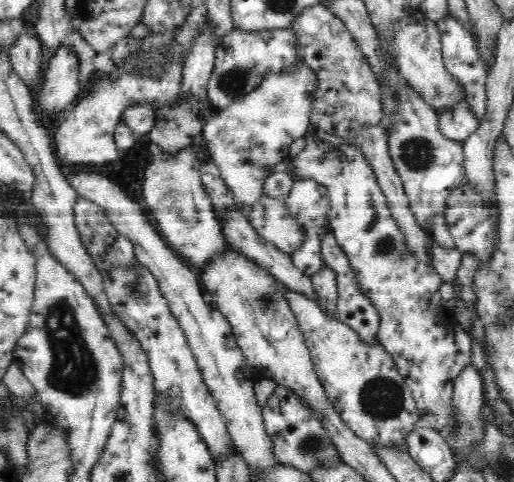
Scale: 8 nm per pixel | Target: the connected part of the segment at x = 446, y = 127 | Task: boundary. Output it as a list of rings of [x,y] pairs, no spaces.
[[[462,86],[461,91],[463,91],[463,96],[461,96],[459,104],[455,106],[455,110],[451,110],[451,112],[437,112],[437,119],[441,134],[444,134],[451,140],[463,143],[469,134],[473,134],[473,132],[475,132],[475,129],[478,126],[478,120],[476,119],[476,116],[473,116],[472,108],[470,108],[466,101],[466,96],[464,96],[465,92]]]

